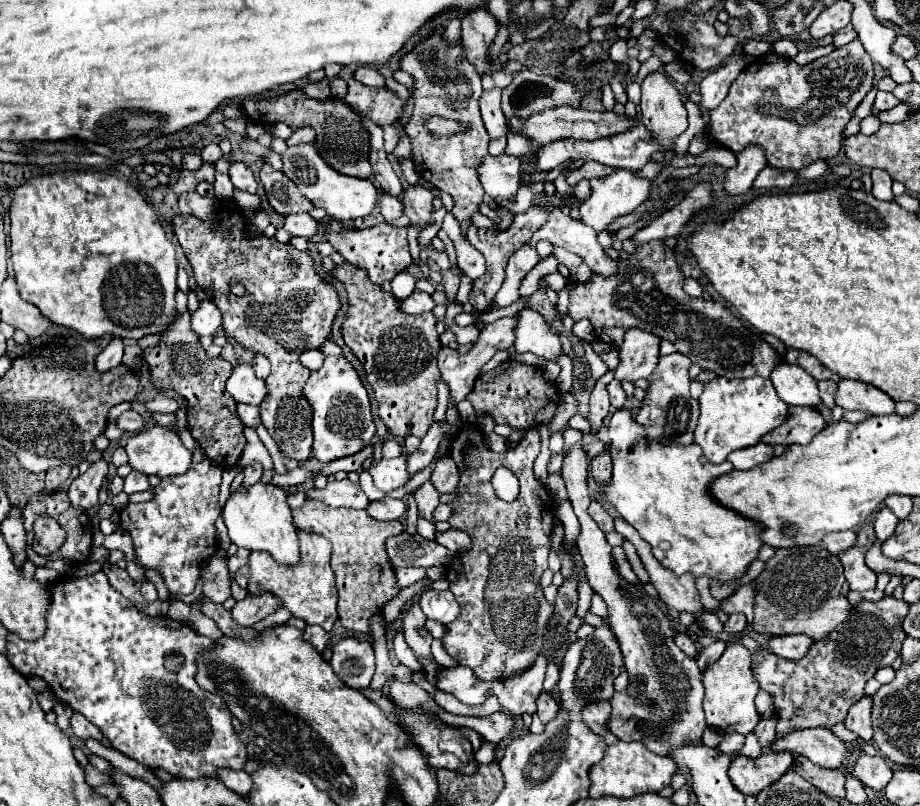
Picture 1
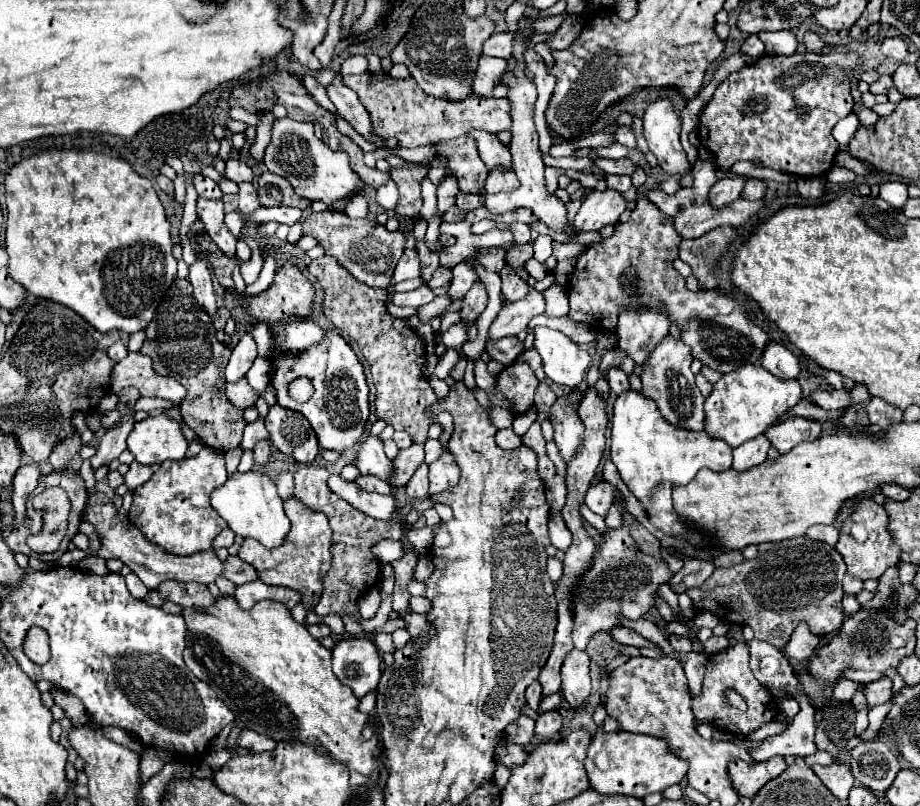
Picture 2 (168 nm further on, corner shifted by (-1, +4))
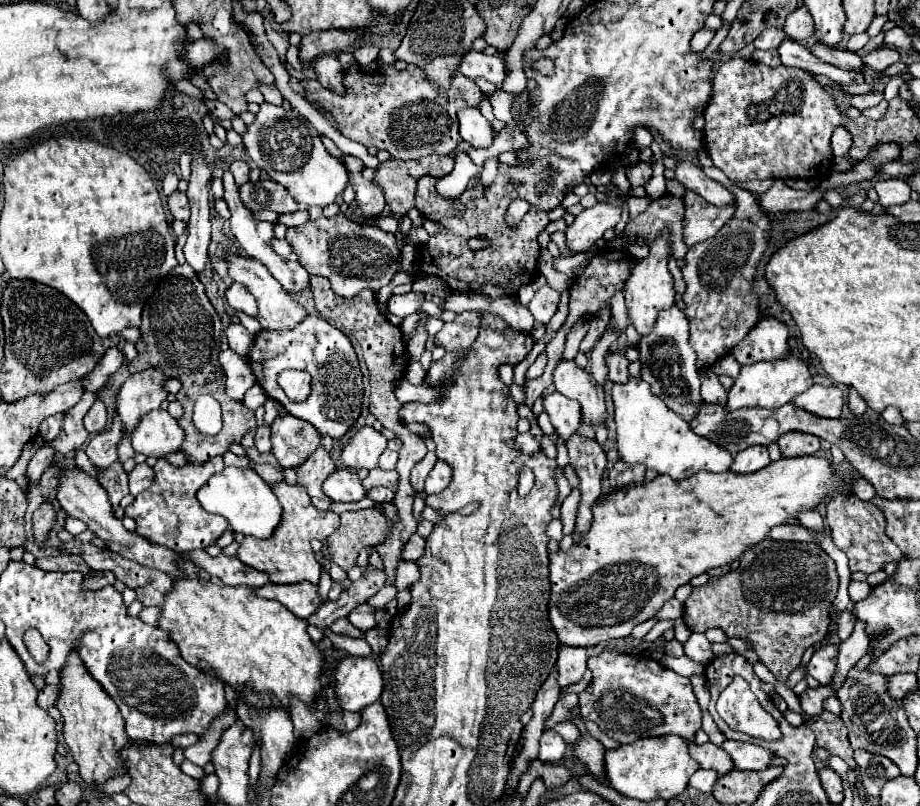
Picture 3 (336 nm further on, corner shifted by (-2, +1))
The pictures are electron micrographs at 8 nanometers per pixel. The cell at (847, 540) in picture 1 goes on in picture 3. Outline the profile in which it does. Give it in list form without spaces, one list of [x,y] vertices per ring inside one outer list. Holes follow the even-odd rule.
[[[779,525],[773,527],[771,539],[781,539],[781,541],[813,541],[811,533],[803,525]]]

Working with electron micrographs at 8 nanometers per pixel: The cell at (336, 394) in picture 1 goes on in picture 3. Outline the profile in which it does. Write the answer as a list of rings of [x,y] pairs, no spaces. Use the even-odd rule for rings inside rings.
[[[307,315],[295,329],[289,331],[261,331],[253,341],[249,363],[257,383],[267,391],[267,395],[279,401],[289,415],[309,421],[321,435],[329,435],[339,441],[361,415],[363,383],[353,345],[339,329],[317,315]],[[285,369],[303,369],[311,373],[311,395],[305,403],[289,401],[277,385],[279,373]]]

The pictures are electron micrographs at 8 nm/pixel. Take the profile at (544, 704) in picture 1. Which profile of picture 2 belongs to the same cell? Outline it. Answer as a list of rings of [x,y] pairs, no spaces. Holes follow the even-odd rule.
[[[556,710],[540,714],[538,720],[536,720],[536,734],[538,734],[544,742],[552,740],[552,738],[560,732],[560,728],[562,728],[562,716],[560,716],[560,712],[556,712]]]

